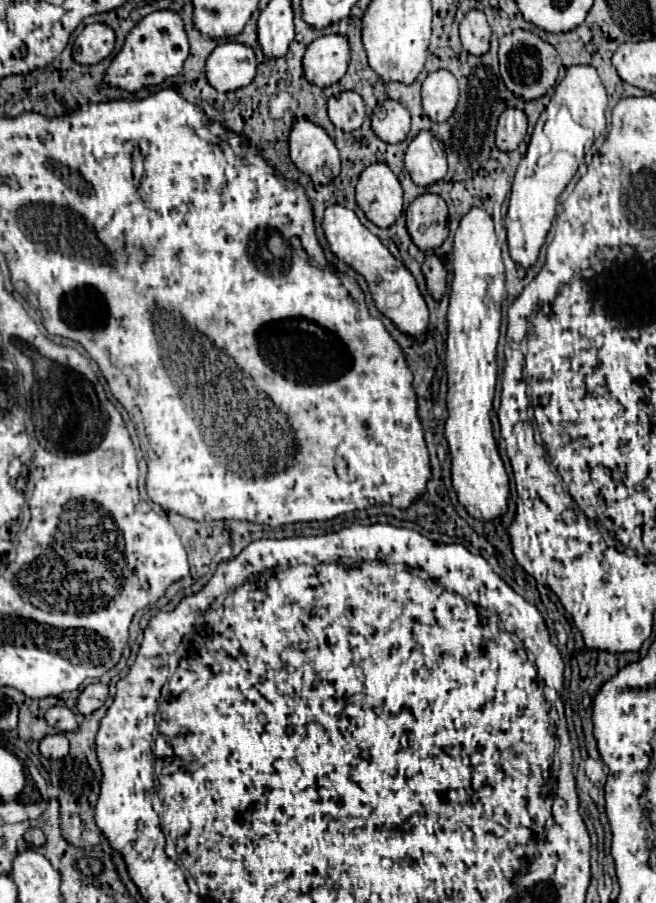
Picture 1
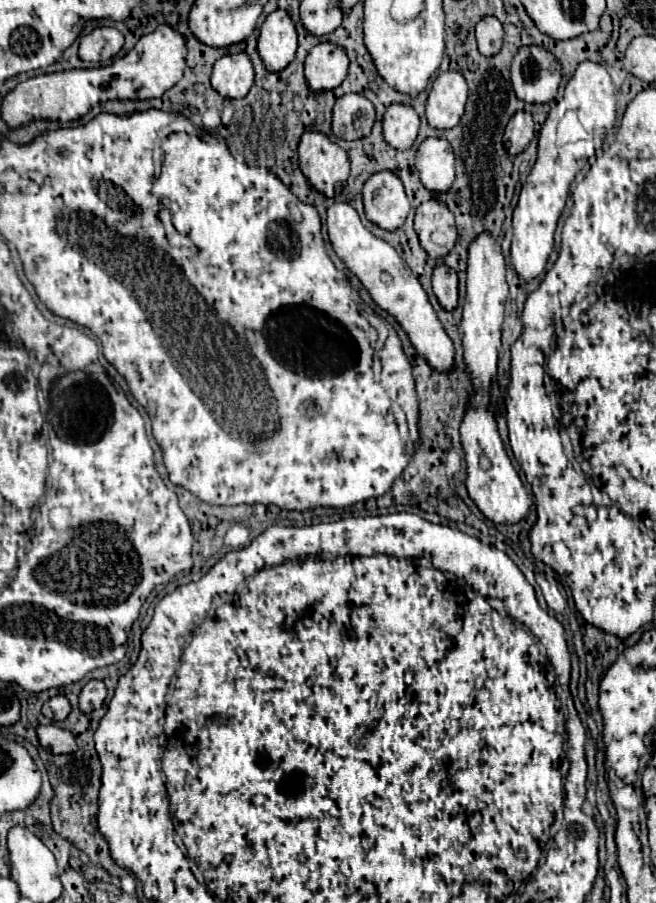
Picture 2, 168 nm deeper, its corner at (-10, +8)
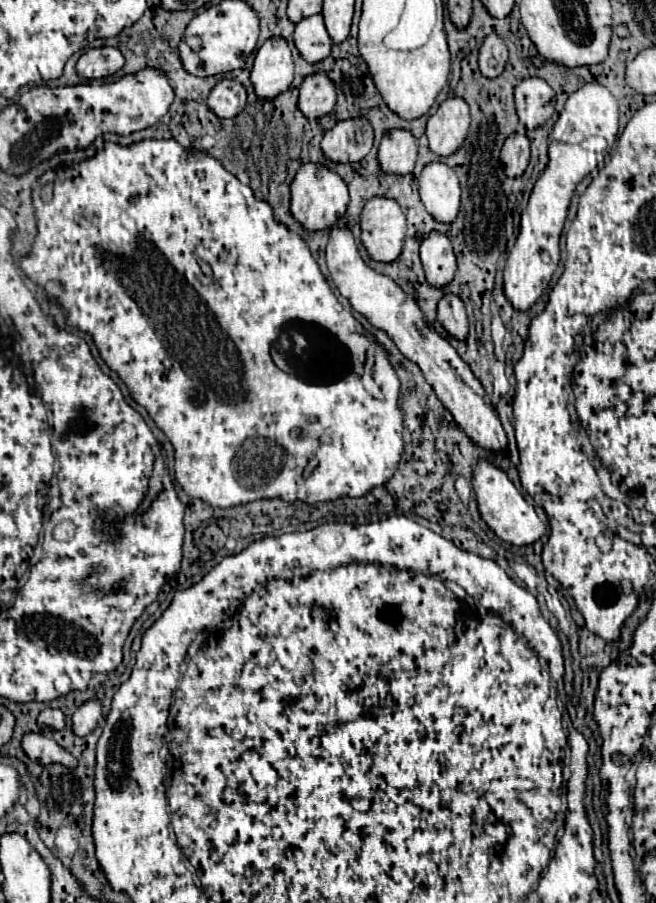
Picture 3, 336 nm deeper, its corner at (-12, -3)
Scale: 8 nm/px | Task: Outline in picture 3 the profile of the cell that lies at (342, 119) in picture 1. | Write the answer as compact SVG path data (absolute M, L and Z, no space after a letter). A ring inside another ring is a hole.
M348 119L338 121L332 129L328 129L322 137L322 153L334 163L356 163L362 161L374 141L372 125L364 119Z

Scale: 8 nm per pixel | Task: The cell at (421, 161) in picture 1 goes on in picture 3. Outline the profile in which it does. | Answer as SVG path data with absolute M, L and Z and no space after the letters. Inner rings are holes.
M430 163L420 175L420 199L440 223L452 223L460 211L460 183L444 163Z

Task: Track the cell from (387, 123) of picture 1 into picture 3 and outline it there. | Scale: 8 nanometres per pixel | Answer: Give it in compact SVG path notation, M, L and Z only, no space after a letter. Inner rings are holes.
M392 129L388 131L378 147L378 163L386 175L408 175L416 163L418 145L410 131Z

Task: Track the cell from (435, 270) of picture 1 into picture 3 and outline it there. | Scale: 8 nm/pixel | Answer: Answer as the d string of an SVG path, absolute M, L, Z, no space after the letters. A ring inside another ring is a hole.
M444 295L438 303L438 321L446 329L446 333L454 339L464 341L468 337L468 319L464 311L464 303L458 295Z

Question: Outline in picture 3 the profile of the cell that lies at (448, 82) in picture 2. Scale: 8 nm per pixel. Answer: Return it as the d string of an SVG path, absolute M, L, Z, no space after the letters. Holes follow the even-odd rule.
M446 99L440 103L438 111L430 115L426 125L426 137L430 143L430 151L448 157L458 151L468 135L470 127L470 111L464 99Z

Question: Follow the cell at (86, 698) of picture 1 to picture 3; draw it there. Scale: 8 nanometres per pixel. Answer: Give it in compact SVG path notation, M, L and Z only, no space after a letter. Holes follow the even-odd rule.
M96 699L86 701L86 703L74 713L74 717L72 717L72 731L74 731L74 735L76 735L76 737L86 737L86 735L90 735L90 733L96 729L100 717L102 717L102 703L96 701Z

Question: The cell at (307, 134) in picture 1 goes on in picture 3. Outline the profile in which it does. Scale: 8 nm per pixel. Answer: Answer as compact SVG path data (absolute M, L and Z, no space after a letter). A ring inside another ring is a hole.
M308 163L300 167L298 175L292 183L292 201L290 201L290 213L292 217L308 231L322 231L328 227L334 227L340 217L344 217L348 207L348 187L346 183L330 169Z

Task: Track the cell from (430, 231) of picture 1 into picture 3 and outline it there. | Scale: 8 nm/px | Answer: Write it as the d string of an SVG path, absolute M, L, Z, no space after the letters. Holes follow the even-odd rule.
M432 231L420 245L420 257L428 285L442 289L456 275L456 257L446 235Z

